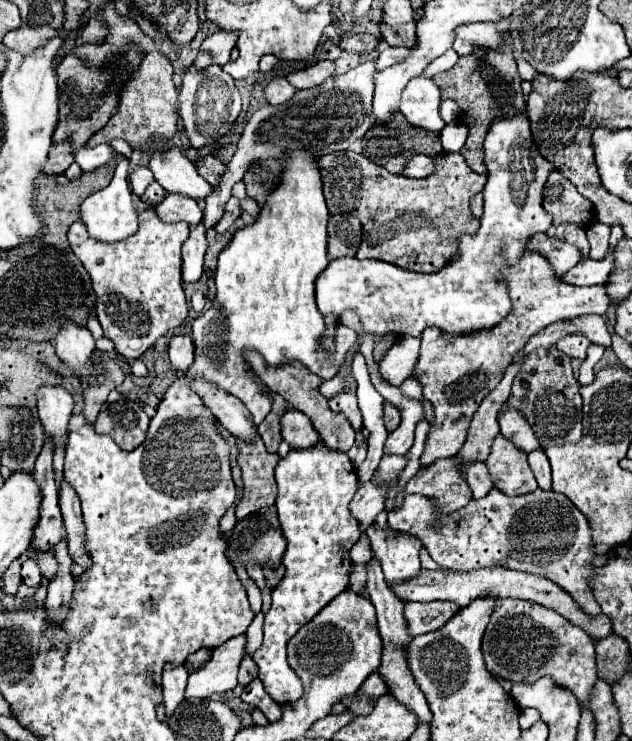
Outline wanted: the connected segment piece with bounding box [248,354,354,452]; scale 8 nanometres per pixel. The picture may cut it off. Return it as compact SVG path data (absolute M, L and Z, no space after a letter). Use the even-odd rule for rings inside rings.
M250 354L248 362L252 364L252 370L258 374L258 378L262 378L262 382L270 390L278 392L288 402L288 406L304 412L312 420L314 428L318 430L318 434L322 436L322 440L326 442L326 446L330 450L348 452L354 446L354 430L352 430L350 422L346 420L346 416L344 414L334 414L330 410L330 406L328 406L328 400L324 400L320 396L320 392L318 392L318 386L322 384L322 378L318 378L312 372L308 372L308 368L304 368L300 362L290 362L290 364L284 364L280 368L270 368L270 366L266 366L262 362L262 358L258 354Z

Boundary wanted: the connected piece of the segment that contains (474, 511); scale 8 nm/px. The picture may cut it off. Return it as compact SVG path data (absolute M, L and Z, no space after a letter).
M494 488L484 498L478 498L478 500L472 498L470 504L466 504L464 508L452 514L440 512L438 506L430 498L422 498L418 494L406 494L404 506L398 512L388 512L388 524L394 530L414 534L418 540L422 540L432 560L446 570L476 570L476 568L486 568L486 566L488 568L504 566L512 570L538 574L538 576L550 578L560 588L570 592L570 596L578 600L582 610L590 612L590 616L596 616L598 612L602 612L590 588L590 580L596 574L596 568L592 564L592 560L596 558L596 552L594 552L590 524L586 516L566 496L558 492L544 492L538 488L536 492L510 498Z

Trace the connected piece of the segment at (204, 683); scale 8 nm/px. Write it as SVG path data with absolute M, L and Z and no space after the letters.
M236 636L230 642L224 642L222 646L214 648L212 660L204 668L194 670L188 676L184 698L210 698L212 694L232 690L238 684L236 674L242 656L246 654L244 646L246 638Z

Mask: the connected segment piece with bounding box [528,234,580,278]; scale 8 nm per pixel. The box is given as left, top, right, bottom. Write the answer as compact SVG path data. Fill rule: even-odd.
M536 234L528 246L548 260L556 278L562 278L572 266L580 262L580 250L576 246L560 240L550 240L546 234Z

